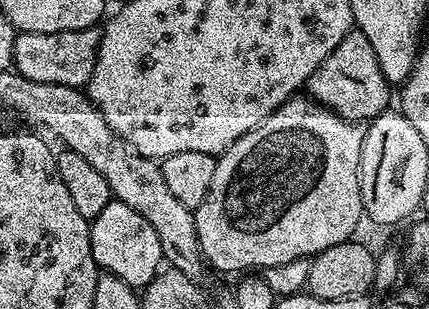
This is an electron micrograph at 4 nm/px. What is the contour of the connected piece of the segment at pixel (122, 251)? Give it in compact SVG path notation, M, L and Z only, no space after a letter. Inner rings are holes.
M112 200L106 203L102 215L98 215L91 223L90 247L94 251L97 270L118 275L122 283L140 291L154 280L165 264L162 255L162 243L158 243L158 235L154 227L134 211L134 207L126 207L126 203Z

